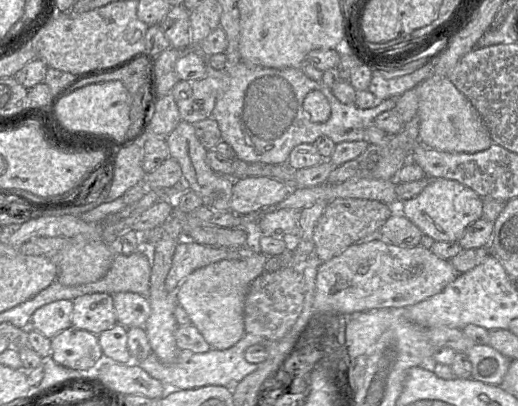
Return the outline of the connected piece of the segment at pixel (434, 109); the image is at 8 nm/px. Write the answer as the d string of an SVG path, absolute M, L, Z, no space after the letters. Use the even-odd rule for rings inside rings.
M432 75L418 84L420 119L419 140L421 145L444 152L476 153L488 149L492 144L489 130L480 114L447 76Z

